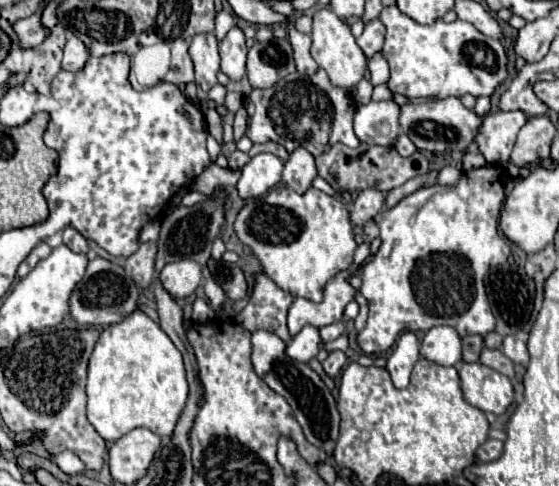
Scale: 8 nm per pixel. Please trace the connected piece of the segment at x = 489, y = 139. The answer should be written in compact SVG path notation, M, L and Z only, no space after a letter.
M493 112L481 118L481 126L475 136L475 144L487 162L507 164L517 132L527 122L527 116L515 112Z

